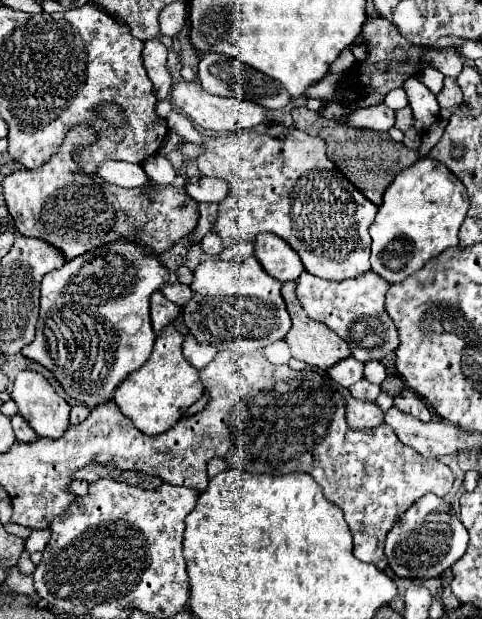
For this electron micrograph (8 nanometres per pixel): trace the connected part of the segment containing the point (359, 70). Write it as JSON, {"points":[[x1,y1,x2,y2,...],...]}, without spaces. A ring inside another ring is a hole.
{"points":[[368,17,368,23,364,23,364,31,360,33,358,43,368,47,368,57,364,61,354,63,354,67,348,71,346,81,352,87,362,87,364,95,354,105,340,105,340,103,334,103,334,101,326,103,326,107,322,107,320,113,326,115,328,119,330,117,338,119,340,115,344,115,344,111,350,111,350,109,356,109,356,107,362,107,362,105,368,107,368,105,376,105,376,103,384,101,384,97,390,89,402,87,402,81,416,75,428,63,432,63,440,73,448,75,448,77,456,77,462,71,462,65,464,65,462,57,456,53,454,47,436,51,436,49,422,49,422,47,416,47,416,45,408,45,408,41,404,41,404,37,396,31,396,27,390,25,386,19,370,19]]}

